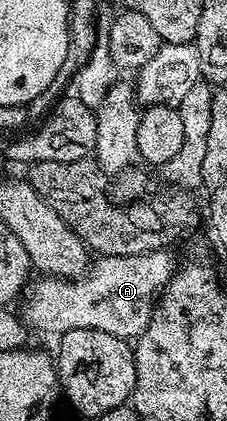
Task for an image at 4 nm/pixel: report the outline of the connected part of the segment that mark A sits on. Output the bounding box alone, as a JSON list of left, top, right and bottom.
[21,249,176,339]

